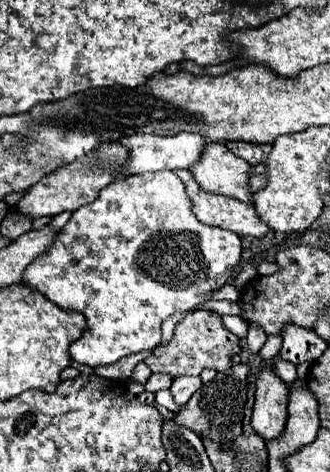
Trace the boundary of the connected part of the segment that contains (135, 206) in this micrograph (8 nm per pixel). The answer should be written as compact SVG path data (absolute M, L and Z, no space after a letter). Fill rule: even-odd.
M163 170L163 172L135 174L135 176L127 176L127 178L115 180L115 182L111 182L109 186L105 186L99 192L99 198L95 202L85 204L79 210L75 210L71 214L69 222L61 228L61 232L53 240L53 246L47 248L47 252L39 254L25 268L21 284L29 286L31 290L41 292L45 298L49 298L53 304L57 304L63 310L77 310L77 312L85 314L87 328L85 328L85 332L83 332L83 336L79 340L71 342L69 352L71 352L71 358L75 362L87 364L87 366L95 368L95 366L103 366L103 364L113 364L113 362L121 360L123 356L129 356L129 354L135 354L135 352L155 348L161 342L161 324L163 324L163 320L167 320L169 316L173 316L177 312L189 312L197 304L203 304L205 298L207 298L207 294L211 294L213 290L219 290L229 280L229 276L231 276L233 268L239 264L239 260L241 260L241 240L239 240L239 236L237 234L231 234L229 230L223 230L223 228L211 228L211 226L201 224L197 220L195 212L191 210L191 198L187 198L187 192L185 192L185 186L183 186L181 178L175 172Z

